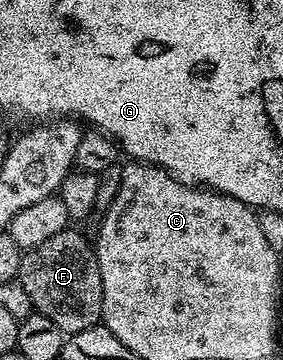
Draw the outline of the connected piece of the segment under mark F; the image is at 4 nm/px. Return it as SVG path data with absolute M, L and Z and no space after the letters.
M67 227L60 230L52 239L40 243L40 247L28 249L23 252L18 282L28 291L28 299L32 299L35 310L40 315L48 315L56 327L60 327L63 335L79 333L88 327L99 324L102 321L102 280L100 279L100 267L95 256L96 249L93 244L86 242L82 233L77 233L77 228Z

